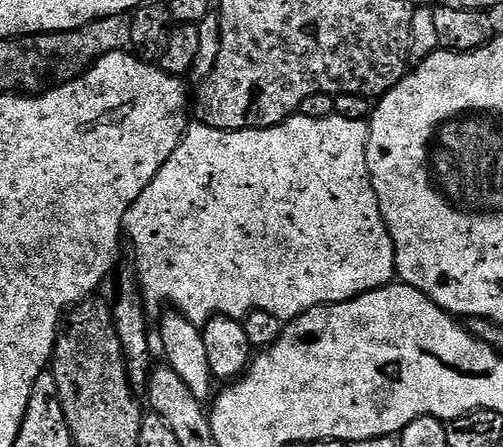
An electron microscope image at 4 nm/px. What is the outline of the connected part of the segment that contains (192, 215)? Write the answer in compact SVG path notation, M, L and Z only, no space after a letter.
M295 113L275 127L252 129L251 131L221 131L194 121L187 126L182 143L168 157L168 161L152 177L148 189L127 209L122 222L125 238L134 246L134 263L138 266L137 282L147 304L170 303L188 321L196 324L207 323L214 315L227 315L242 319L251 311L263 311L280 317L283 321L294 319L313 307L325 307L328 303L343 303L355 299L377 287L384 287L395 278L394 242L386 228L384 217L372 181L368 173L368 137L370 124L363 119L345 119L335 113L323 119L304 117Z

